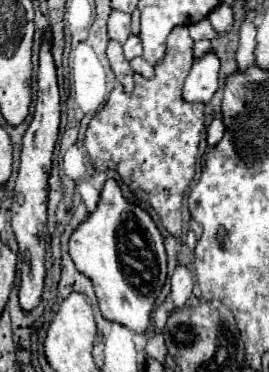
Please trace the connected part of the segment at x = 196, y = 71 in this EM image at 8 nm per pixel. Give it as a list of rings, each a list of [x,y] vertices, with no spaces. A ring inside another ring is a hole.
[[[214,50],[196,58],[184,84],[184,100],[206,104],[218,88],[218,72],[220,72],[220,60]]]

